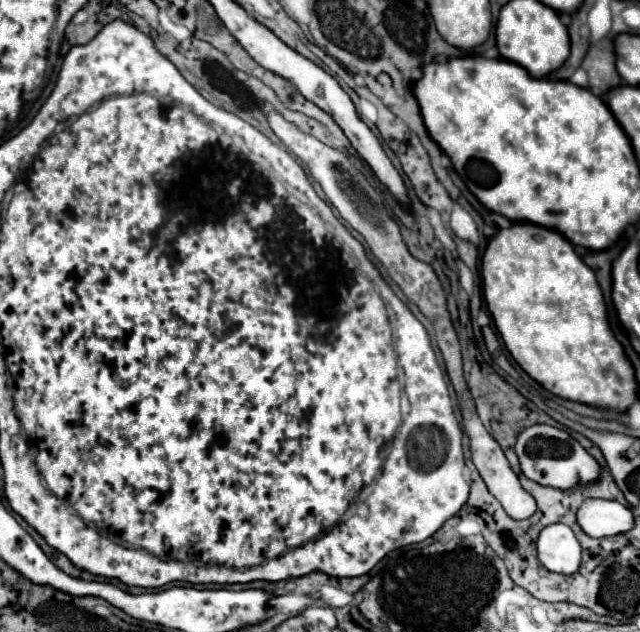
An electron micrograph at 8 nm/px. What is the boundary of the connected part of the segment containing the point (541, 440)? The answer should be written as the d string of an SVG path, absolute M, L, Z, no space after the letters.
M532 425L524 429L516 441L516 453L522 473L528 479L560 491L570 491L578 485L592 485L600 479L602 473L598 461L576 439L572 439L566 431L550 425Z

